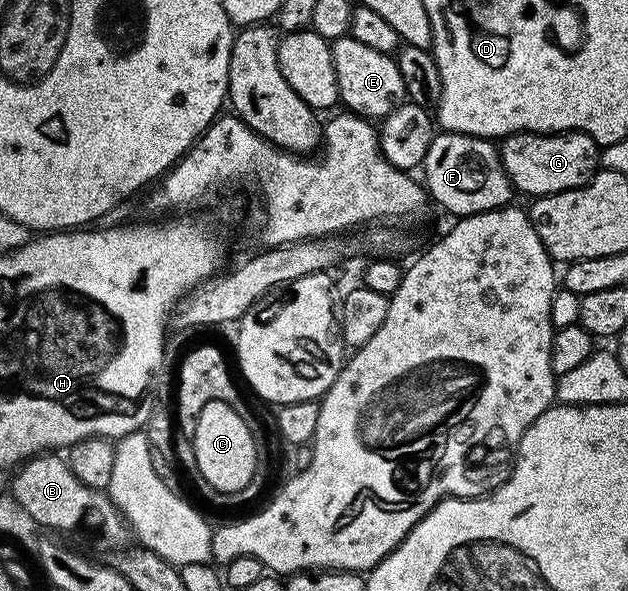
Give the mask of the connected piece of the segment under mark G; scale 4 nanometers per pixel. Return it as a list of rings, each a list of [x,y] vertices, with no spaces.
[[[519,131],[516,135],[504,135],[498,144],[499,160],[511,179],[516,192],[530,197],[556,195],[569,189],[584,187],[601,167],[601,148],[584,131],[557,131],[550,135],[539,135],[535,131]]]

